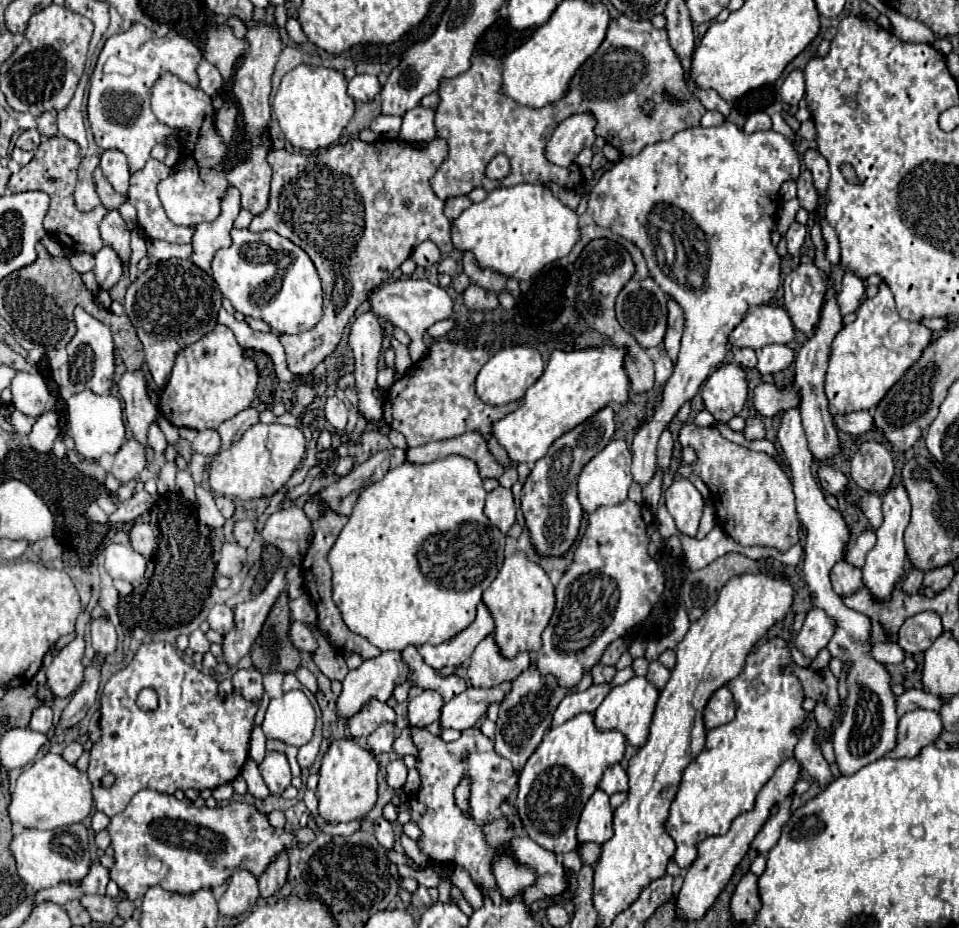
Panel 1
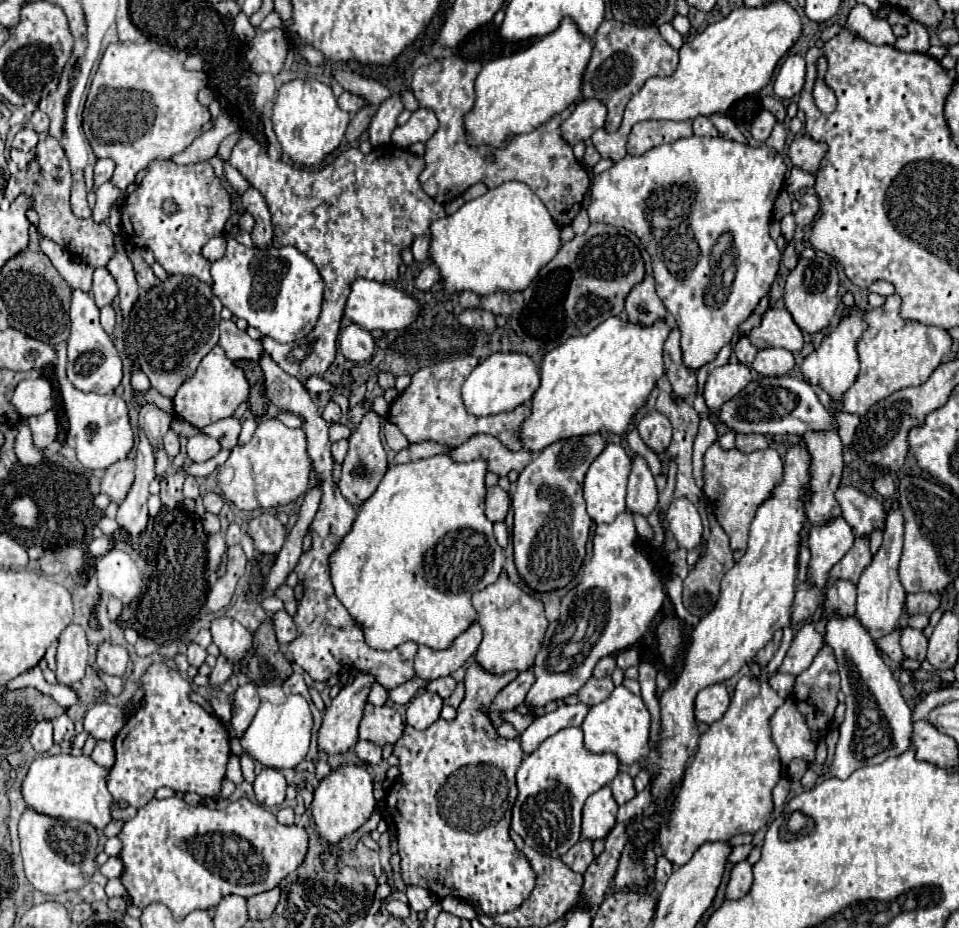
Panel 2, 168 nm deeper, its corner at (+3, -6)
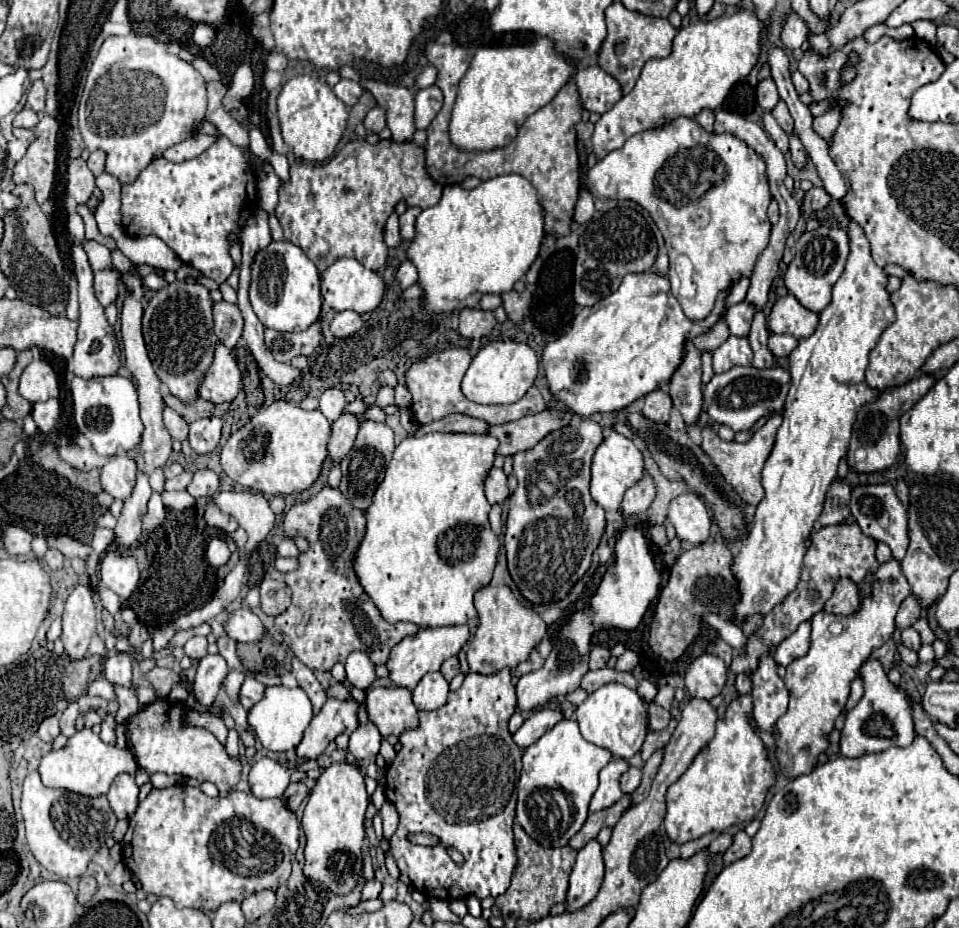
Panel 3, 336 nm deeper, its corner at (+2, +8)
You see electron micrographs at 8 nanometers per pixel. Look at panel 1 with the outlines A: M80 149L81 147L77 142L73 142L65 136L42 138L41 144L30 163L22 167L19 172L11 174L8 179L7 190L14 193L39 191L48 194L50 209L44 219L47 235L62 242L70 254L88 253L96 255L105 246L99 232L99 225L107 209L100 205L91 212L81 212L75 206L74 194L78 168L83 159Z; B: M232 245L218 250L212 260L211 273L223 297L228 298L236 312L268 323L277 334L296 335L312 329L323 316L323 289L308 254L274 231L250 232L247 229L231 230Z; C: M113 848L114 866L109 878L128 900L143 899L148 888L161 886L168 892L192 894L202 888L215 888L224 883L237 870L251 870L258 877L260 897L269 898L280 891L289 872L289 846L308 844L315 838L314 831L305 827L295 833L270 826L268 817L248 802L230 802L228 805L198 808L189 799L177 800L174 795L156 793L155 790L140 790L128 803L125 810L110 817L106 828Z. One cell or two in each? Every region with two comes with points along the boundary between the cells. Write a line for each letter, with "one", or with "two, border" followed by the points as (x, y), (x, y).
A: one
B: one
C: two, border (286, 851), (281, 850), (267, 864), (259, 877)

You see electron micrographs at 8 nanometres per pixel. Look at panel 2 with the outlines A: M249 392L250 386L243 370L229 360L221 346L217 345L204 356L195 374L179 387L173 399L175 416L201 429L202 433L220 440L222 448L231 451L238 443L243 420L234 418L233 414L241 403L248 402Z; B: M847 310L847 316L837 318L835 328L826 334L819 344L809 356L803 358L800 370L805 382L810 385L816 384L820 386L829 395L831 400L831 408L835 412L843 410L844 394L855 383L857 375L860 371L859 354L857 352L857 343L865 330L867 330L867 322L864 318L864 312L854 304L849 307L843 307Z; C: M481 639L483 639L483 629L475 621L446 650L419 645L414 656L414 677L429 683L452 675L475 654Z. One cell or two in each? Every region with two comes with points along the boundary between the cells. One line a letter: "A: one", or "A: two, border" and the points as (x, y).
A: two, border (232, 416), (228, 415), (218, 419), (201, 429)
B: one
C: one

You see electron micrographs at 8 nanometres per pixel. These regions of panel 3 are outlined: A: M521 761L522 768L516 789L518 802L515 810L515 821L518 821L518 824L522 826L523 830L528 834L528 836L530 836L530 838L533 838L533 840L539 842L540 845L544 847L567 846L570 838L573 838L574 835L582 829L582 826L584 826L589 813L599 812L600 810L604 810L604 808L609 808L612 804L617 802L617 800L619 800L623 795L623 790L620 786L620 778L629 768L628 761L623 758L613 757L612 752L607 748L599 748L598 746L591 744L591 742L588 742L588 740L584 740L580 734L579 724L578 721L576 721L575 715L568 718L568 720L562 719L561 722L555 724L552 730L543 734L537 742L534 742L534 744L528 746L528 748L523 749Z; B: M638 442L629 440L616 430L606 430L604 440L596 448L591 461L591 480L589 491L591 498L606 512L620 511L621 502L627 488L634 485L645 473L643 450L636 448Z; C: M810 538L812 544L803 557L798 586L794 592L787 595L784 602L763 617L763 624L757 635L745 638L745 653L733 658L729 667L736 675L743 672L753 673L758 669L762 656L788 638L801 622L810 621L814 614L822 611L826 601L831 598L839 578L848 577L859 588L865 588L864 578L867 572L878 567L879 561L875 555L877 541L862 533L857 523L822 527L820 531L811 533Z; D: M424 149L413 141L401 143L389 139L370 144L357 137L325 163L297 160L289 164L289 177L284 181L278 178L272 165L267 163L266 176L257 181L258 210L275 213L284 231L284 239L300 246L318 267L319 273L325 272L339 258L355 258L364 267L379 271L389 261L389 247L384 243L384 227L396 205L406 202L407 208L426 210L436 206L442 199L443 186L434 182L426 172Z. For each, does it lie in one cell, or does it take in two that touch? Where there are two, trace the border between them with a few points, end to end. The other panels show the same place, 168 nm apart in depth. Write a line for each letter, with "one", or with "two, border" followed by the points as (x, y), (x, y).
A: two, border (613, 757), (598, 773), (598, 785), (589, 800), (589, 812)
B: one
C: one
D: two, border (281, 181), (277, 188), (278, 201), (274, 209), (275, 212)

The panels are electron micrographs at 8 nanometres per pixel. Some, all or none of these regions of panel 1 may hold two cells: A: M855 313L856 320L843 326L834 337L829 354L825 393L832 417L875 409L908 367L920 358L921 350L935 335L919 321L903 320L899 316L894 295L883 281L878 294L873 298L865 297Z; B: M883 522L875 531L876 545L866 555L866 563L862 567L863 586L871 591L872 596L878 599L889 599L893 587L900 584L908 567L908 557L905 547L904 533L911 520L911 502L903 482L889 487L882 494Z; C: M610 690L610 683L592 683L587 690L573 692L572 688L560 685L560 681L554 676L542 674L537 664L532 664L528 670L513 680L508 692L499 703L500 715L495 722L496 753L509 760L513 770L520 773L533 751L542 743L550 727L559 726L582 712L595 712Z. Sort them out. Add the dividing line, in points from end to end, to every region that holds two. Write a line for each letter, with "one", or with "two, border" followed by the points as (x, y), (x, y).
A: one
B: one
C: two, border (571, 691), (555, 708), (552, 714), (551, 726)

